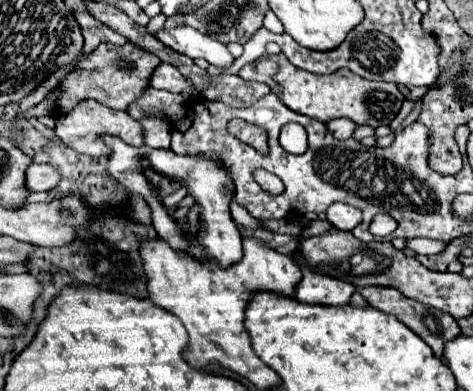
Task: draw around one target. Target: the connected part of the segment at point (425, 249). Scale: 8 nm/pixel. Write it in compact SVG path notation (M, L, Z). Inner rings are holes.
M410 238L410 240L406 240L406 248L414 250L416 254L436 254L444 246L446 244L442 244L442 242L432 242L432 240L426 240L426 238Z

